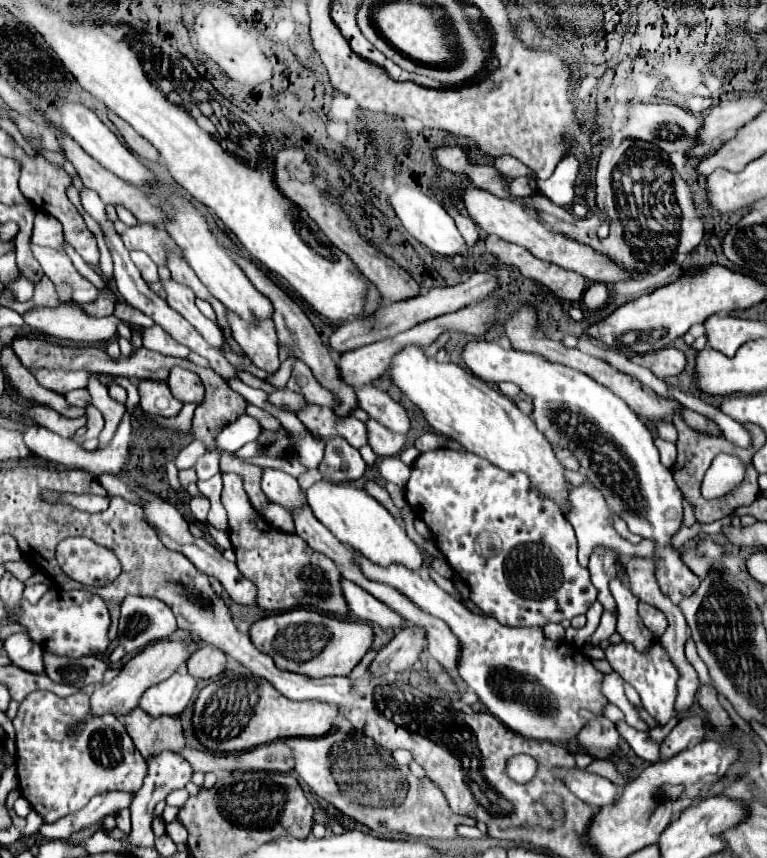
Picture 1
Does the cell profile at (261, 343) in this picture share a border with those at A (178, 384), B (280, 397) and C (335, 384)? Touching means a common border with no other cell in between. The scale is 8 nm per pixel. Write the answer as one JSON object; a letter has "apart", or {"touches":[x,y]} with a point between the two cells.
{"A":"apart","B":"apart","C":{"touches":[277,340]}}

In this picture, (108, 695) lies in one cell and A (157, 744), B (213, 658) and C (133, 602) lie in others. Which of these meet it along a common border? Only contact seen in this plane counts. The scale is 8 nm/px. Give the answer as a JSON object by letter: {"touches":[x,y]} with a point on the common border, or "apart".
{"A":{"touches":[130,711]},"B":{"touches":[186,659]},"C":{"touches":[154,641]}}

